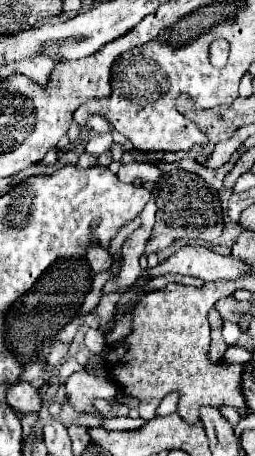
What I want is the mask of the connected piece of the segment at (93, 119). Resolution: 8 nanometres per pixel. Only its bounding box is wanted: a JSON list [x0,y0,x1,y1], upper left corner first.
[87,115,110,133]

